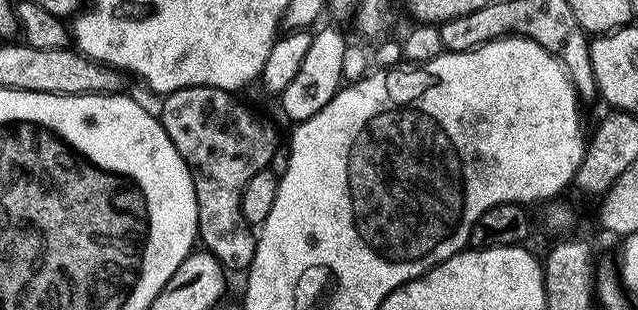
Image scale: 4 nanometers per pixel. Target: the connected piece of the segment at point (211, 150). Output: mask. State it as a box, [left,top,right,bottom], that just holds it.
[159,86,277,272]

